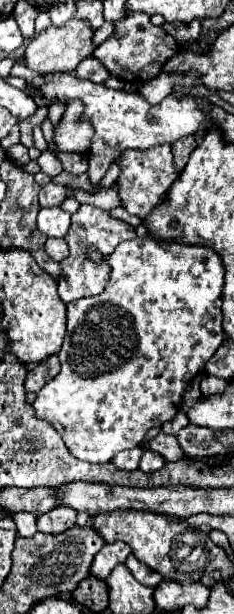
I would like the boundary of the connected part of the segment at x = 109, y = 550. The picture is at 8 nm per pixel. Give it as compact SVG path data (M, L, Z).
M107 543L103 545L103 549L95 555L91 567L89 567L89 573L99 577L99 579L107 579L111 575L111 571L115 569L115 565L119 563L125 563L125 559L131 555L131 549L129 545L125 543Z

